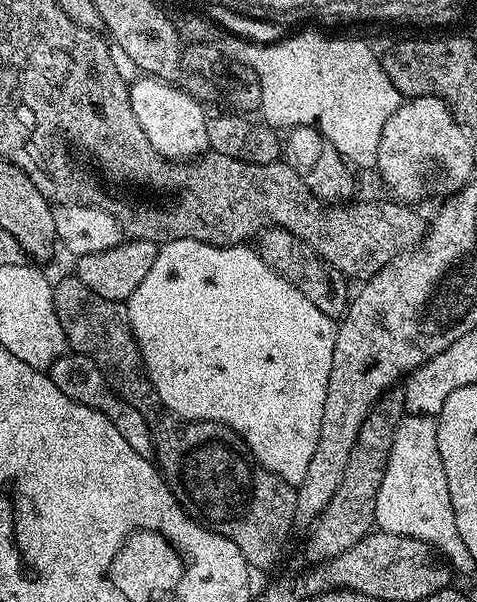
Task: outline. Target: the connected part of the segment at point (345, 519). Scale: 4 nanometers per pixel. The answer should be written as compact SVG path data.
M390 389L379 397L379 401L375 401L363 425L359 425L359 437L355 437L355 445L351 445L351 457L347 457L343 481L339 481L339 489L335 489L331 501L327 501L325 508L311 524L313 532L305 543L305 555L310 559L310 564L328 563L330 559L339 557L339 553L347 553L351 545L355 545L374 530L376 494L379 493L383 473L387 473L387 461L391 457L395 429L406 411L406 392L401 389Z

